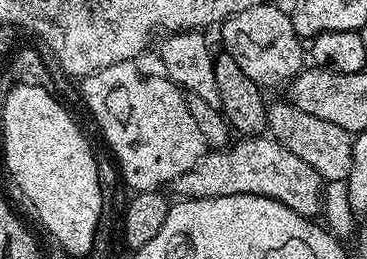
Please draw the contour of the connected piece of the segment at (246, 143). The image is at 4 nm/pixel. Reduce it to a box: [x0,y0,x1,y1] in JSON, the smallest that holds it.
[171,137,323,217]

